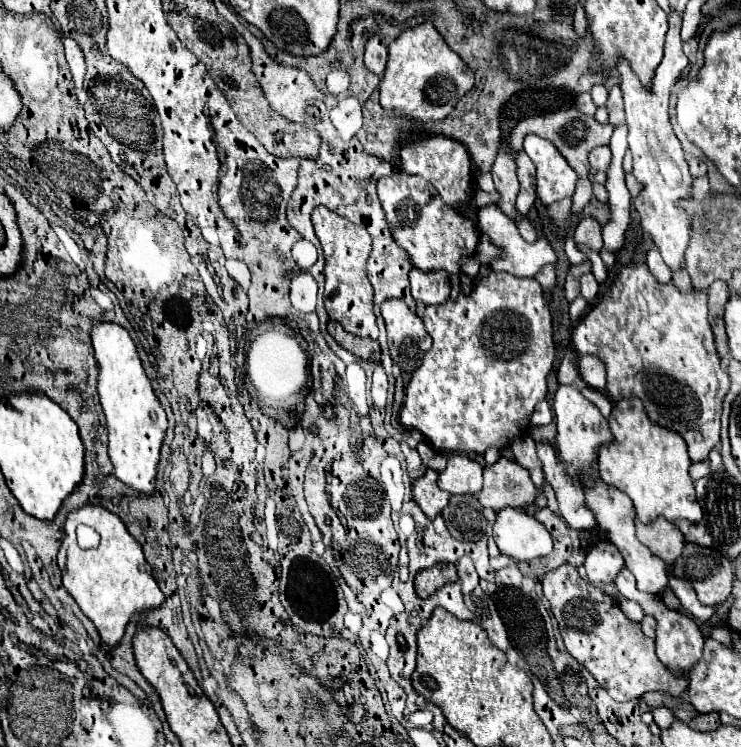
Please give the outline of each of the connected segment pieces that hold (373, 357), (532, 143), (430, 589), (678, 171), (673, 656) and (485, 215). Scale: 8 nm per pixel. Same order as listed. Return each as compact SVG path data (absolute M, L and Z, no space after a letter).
M334 320L328 322L328 332L342 348L352 352L354 356L358 356L362 360L370 360L370 362L380 362L380 344L376 340L352 336Z
M528 134L524 138L524 152L536 164L536 194L544 206L574 196L580 176L552 142Z
M440 562L432 568L420 570L414 578L414 588L416 588L416 594L420 598L428 598L430 594L440 590L442 586L446 586L450 582L456 582L456 580L458 580L456 566L448 564L448 562Z
M678 14L668 16L668 34L664 46L664 58L654 72L652 90L646 90L638 76L632 72L630 64L620 58L616 62L616 70L620 74L620 88L624 94L626 104L626 124L628 124L628 146L632 150L633 174L642 184L640 194L636 196L636 210L640 214L642 228L652 236L654 244L658 246L664 262L670 266L672 272L684 268L684 252L692 238L692 220L690 216L678 206L682 198L692 198L692 176L688 164L684 160L682 146L672 130L668 118L668 100L670 88L680 78L682 70L688 66L688 58L682 52L680 40L680 24L682 18Z
M624 568L618 578L616 578L616 586L620 590L620 594L626 598L626 600L634 600L642 606L644 614L652 616L656 620L656 656L658 660L668 668L668 672L676 674L676 676L688 676L690 674L690 668L694 664L698 664L702 660L702 648L704 648L704 636L702 636L702 630L700 626L688 618L686 614L678 612L678 610L670 610L664 606L664 602L654 596L654 594L648 594L648 592L640 592L636 588L636 582L634 582L634 576L628 568Z
M486 204L486 206L478 208L478 228L480 228L486 236L490 236L490 240L492 240L496 246L500 246L500 248L504 250L504 256L498 258L498 260L494 260L494 262L490 264L492 270L510 272L510 274L514 274L514 276L534 276L542 266L556 262L556 254L554 254L552 246L550 246L544 238L540 238L540 240L534 242L534 244L526 242L526 240L518 234L516 224L514 224L510 218L506 218L496 204Z

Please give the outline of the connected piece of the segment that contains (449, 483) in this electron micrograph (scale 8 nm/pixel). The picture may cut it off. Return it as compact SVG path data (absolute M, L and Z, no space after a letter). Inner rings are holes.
M448 454L448 466L438 476L440 490L450 494L478 494L482 490L482 466L464 454Z

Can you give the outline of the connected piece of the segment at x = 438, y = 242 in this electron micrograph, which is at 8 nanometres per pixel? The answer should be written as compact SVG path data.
M396 170L390 176L380 178L376 188L392 238L402 250L406 250L412 264L420 270L444 270L446 274L460 274L462 258L476 254L480 240L476 224L452 206L444 204L440 194L420 176Z

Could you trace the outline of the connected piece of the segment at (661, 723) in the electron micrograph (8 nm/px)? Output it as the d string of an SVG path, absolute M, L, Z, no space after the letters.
M656 708L652 712L652 716L654 716L654 722L658 724L658 728L668 728L674 722L674 714L666 708Z

